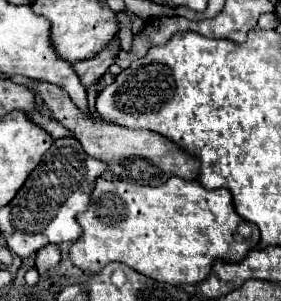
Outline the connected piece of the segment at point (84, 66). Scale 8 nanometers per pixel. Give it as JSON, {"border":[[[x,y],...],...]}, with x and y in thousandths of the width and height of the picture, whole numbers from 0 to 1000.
{"border":[[[388,140],[388,153],[374,153],[374,166],[359,166],[345,186],[302,199],[302,206],[274,206],[274,246],[288,259],[288,272],[317,292],[345,259],[359,259],[381,226],[409,206],[416,179],[431,159],[409,159],[402,140]]]}

